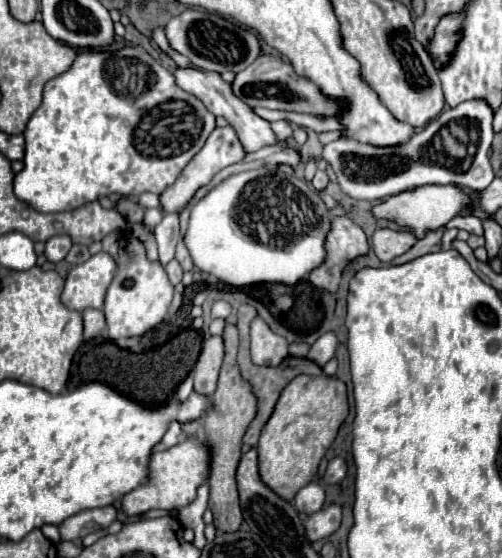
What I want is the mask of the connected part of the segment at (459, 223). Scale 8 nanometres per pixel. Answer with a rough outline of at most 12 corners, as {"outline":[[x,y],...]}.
{"outline":[[473,214],[451,218],[447,228],[463,228],[477,236],[483,224]]}

